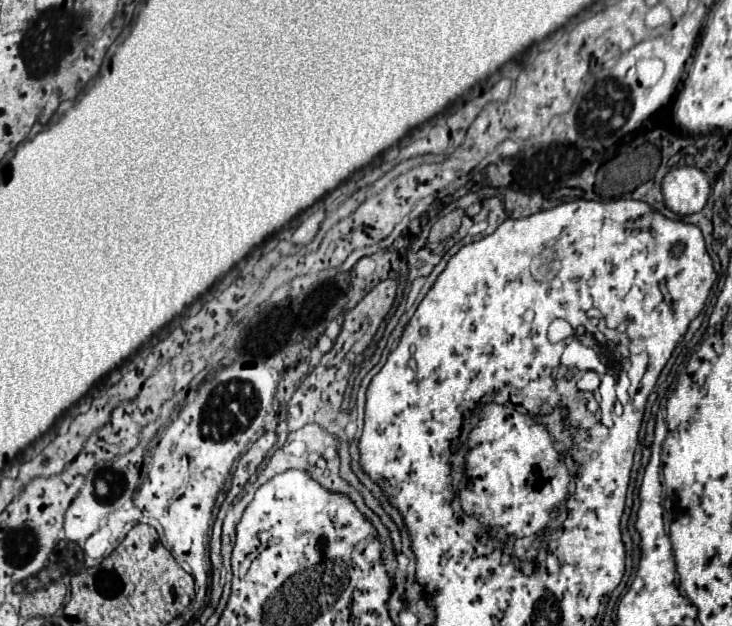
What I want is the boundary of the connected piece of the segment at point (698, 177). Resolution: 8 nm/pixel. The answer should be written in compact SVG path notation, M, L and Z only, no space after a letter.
M676 165L662 179L662 195L670 211L692 215L704 209L710 195L710 183L698 167Z

